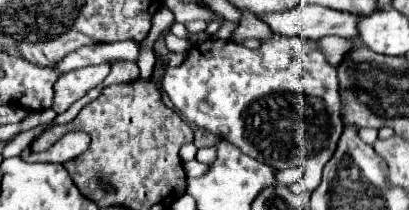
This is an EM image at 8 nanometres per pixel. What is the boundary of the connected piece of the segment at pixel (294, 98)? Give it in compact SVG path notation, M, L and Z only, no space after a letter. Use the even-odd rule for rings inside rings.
M272 32L272 36L262 40L256 50L248 50L234 40L196 42L180 66L166 70L160 84L188 122L232 142L244 154L266 162L276 170L302 166L302 182L308 192L314 192L316 186L320 186L322 168L332 158L342 134L342 118L336 68L328 64L316 40Z

